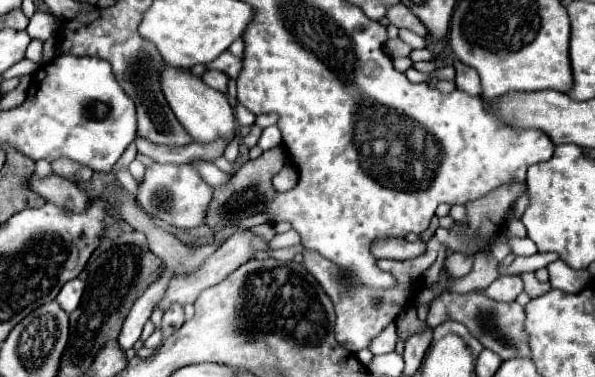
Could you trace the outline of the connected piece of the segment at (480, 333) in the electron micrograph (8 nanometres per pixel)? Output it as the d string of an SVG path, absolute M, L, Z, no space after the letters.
M442 292L430 304L430 312L426 318L428 328L436 328L446 320L462 322L472 336L476 336L484 348L496 352L502 360L510 358L530 358L530 346L524 334L524 308L518 302L496 302L490 300L484 292L468 292L468 294L452 294Z

